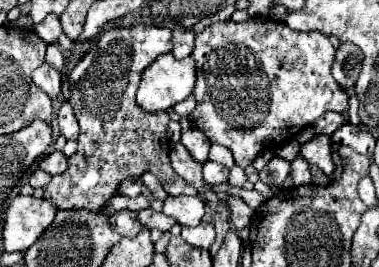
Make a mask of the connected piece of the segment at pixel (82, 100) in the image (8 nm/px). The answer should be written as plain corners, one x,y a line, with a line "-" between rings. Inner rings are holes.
137,24
131,28
111,28
97,38
97,44
75,64
69,74
69,104
81,126
79,148
69,158
69,168
53,176
45,186
45,198
51,198
57,208
87,208
101,210
109,196
115,194
119,180
139,178
143,172
153,172
157,178
167,178
175,184
165,184
169,196
195,196
195,188
181,180
169,164
167,112
145,112
135,102
135,92
143,70
161,54
171,52
173,40
169,28

